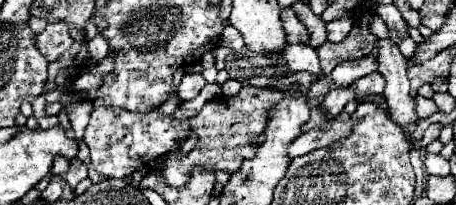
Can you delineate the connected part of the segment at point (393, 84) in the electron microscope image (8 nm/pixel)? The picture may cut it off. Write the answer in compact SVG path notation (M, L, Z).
M373 16L371 20L371 32L379 38L379 72L385 76L387 86L385 86L385 100L391 110L391 120L399 124L411 140L411 132L417 122L415 114L415 102L409 96L409 78L407 78L407 58L401 54L399 46L391 40L391 32L387 30L385 22L379 16Z

